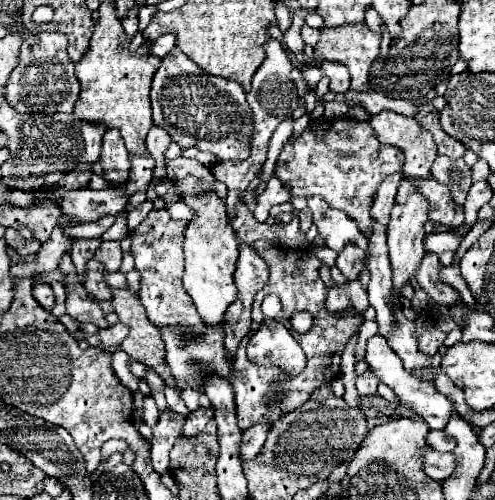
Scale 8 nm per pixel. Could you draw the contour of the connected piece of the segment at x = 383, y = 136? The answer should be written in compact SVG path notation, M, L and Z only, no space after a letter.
M385 110L369 118L369 124L383 144L391 144L403 150L405 176L429 178L431 164L437 158L437 144L431 132L425 130L419 120Z

